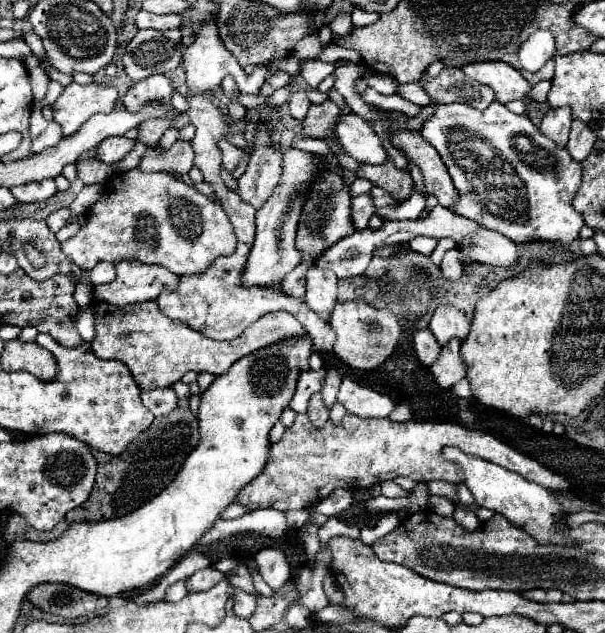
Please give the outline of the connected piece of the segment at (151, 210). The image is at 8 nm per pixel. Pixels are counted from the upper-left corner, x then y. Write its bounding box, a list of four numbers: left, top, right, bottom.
[61,169,237,275]

